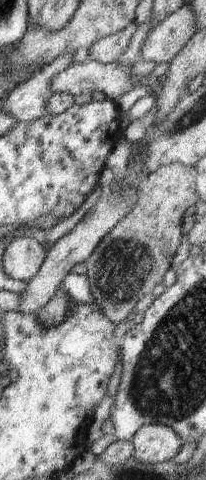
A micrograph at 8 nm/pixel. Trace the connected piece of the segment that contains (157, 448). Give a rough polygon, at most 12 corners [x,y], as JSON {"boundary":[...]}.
{"boundary":[[161,423],[143,425],[131,439],[145,464],[173,459],[183,440]]}

